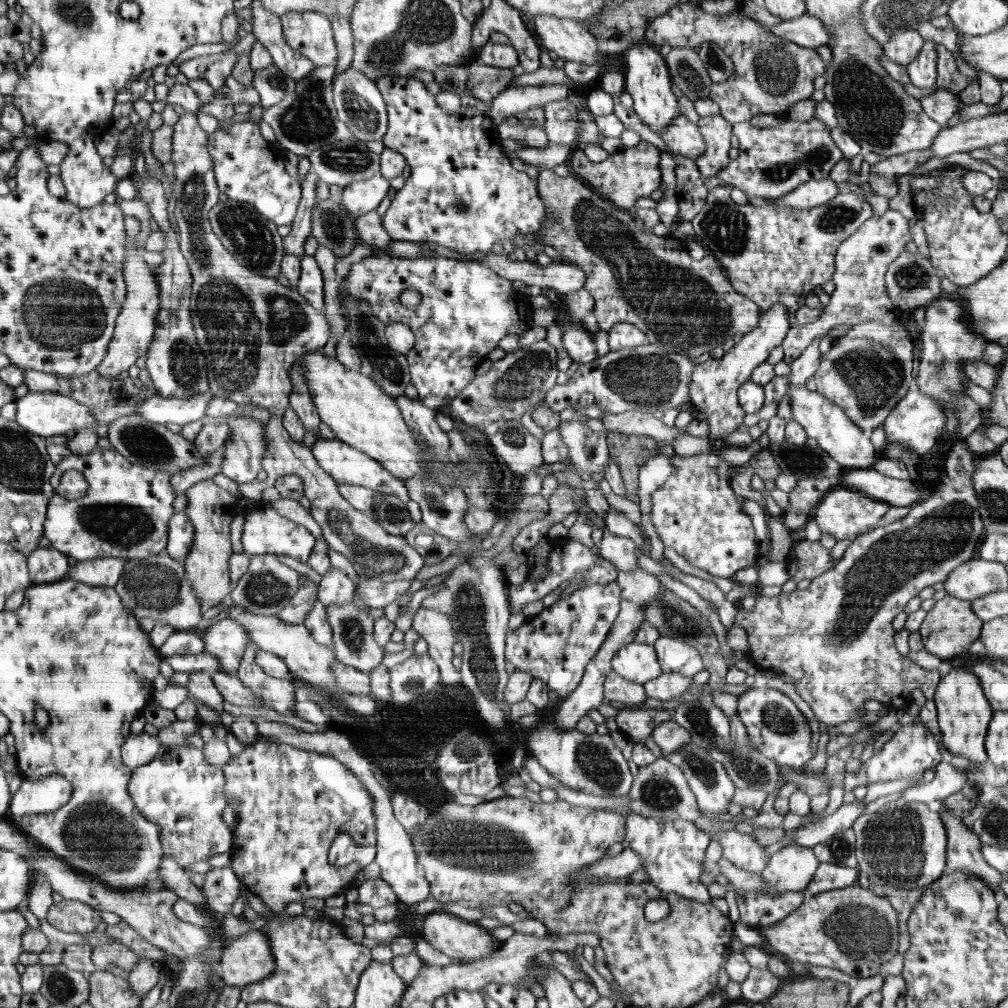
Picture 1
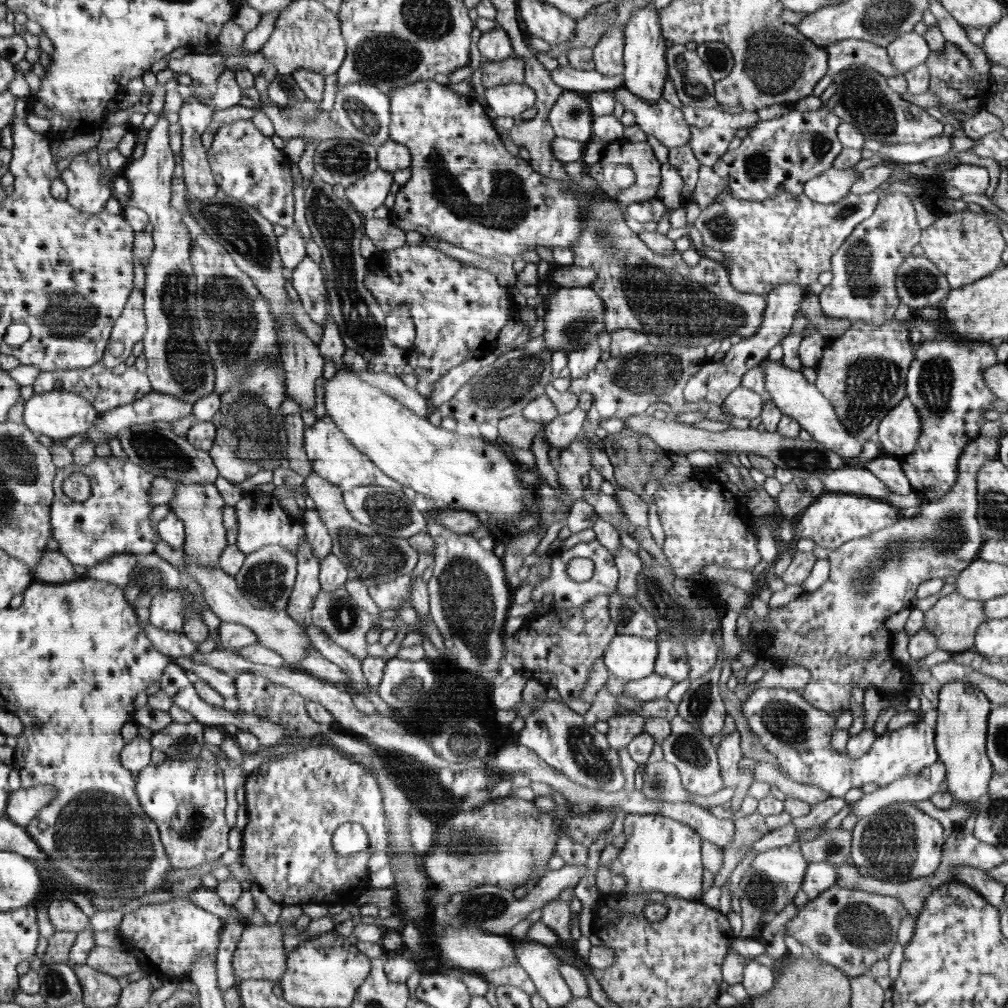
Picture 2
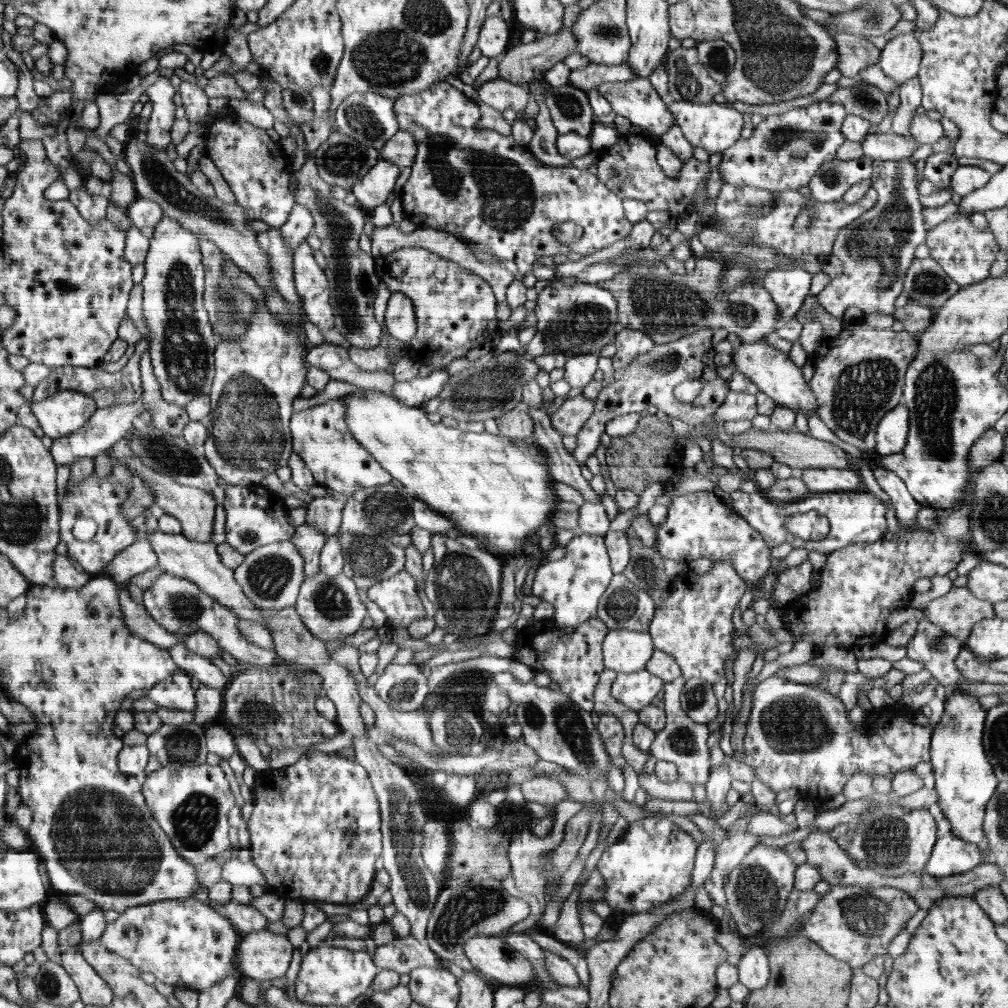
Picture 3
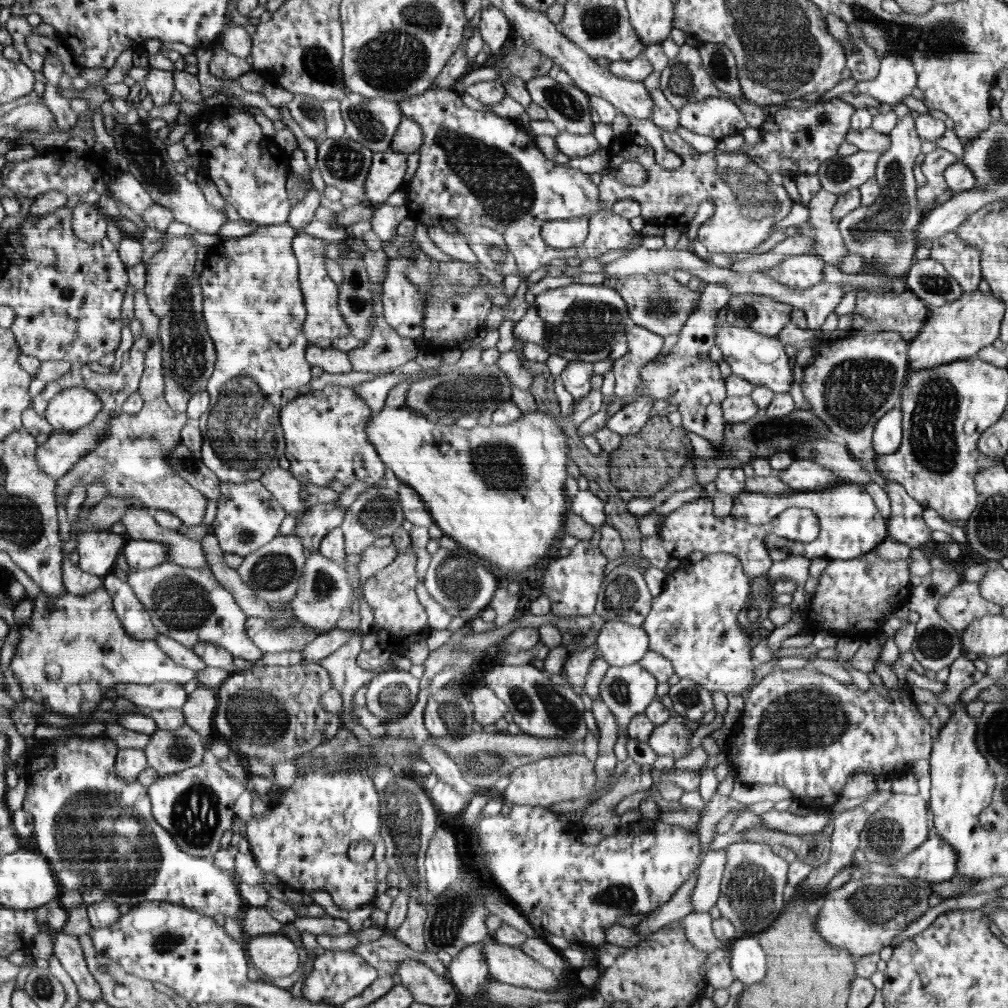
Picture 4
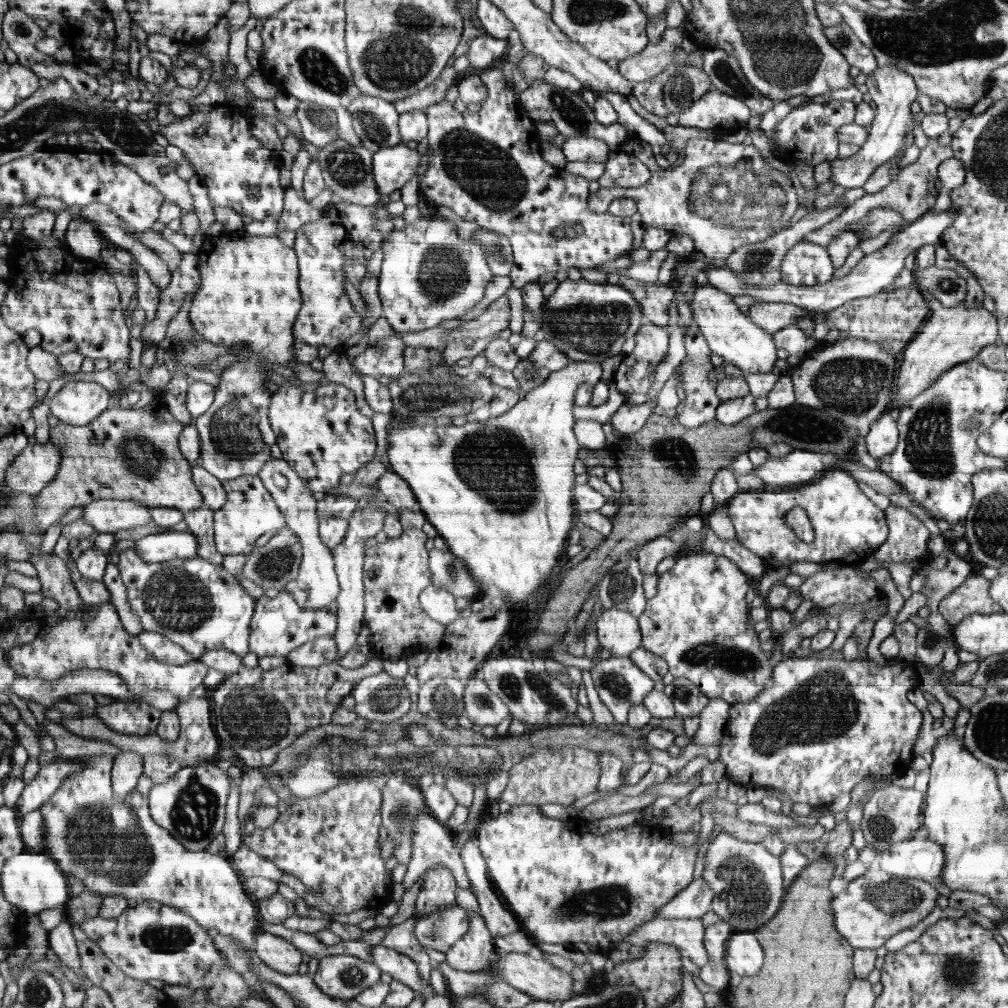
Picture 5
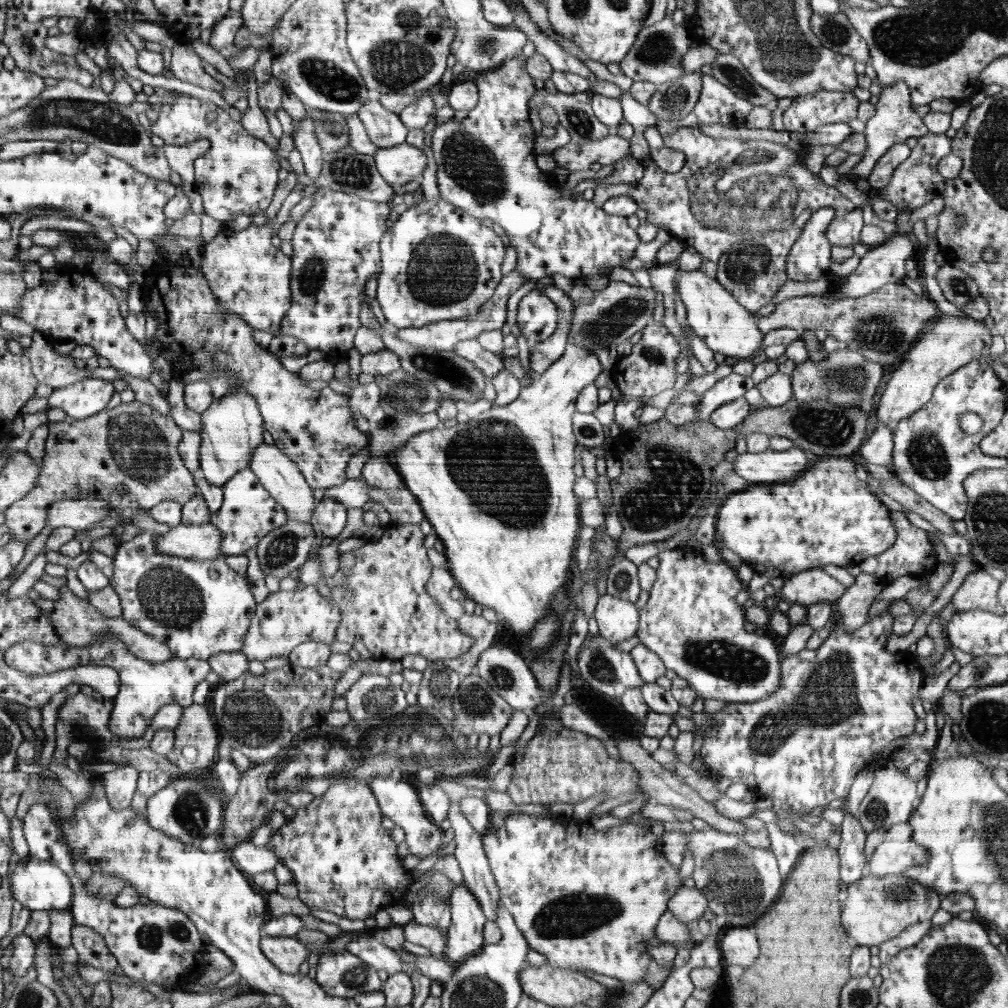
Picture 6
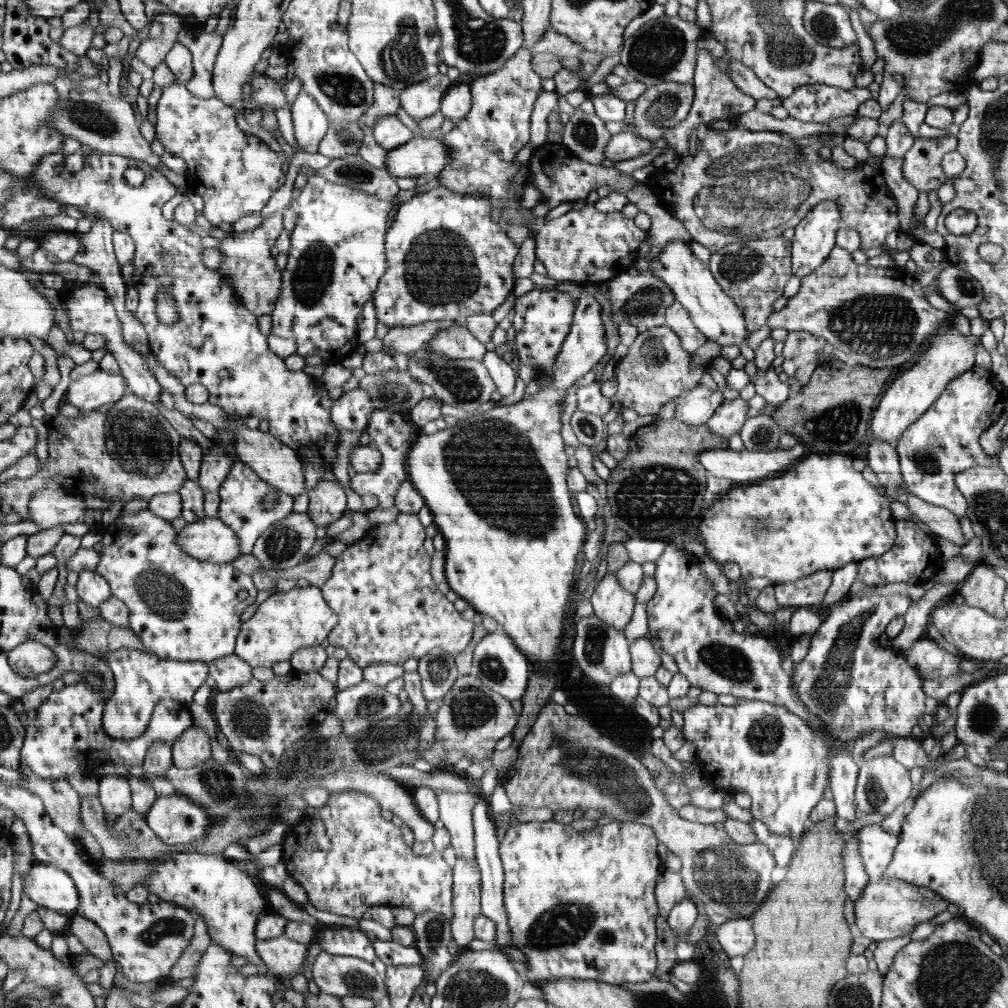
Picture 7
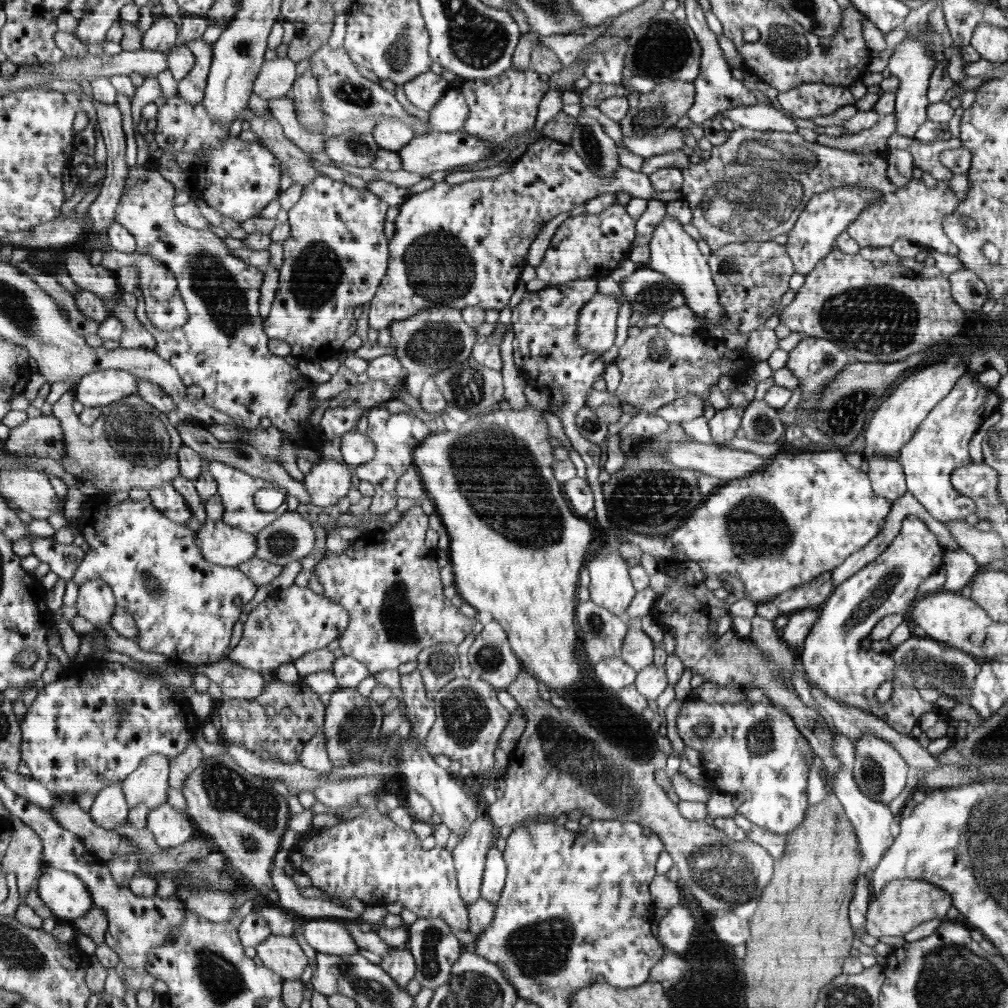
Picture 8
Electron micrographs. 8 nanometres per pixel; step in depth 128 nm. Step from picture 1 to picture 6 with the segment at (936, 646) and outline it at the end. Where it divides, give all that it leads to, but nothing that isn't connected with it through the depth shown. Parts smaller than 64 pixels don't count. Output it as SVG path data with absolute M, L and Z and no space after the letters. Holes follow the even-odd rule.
M984 569L972 572L952 597L954 613L980 609L997 615L1004 614L1005 610L997 595L1000 584Z

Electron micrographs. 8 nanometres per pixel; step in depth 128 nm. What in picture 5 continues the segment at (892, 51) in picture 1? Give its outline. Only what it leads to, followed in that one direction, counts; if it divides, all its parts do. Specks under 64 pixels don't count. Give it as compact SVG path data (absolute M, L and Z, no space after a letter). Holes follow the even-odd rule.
M896 67L877 68L866 80L868 93L871 96L872 104L875 109L875 117L871 124L866 128L868 131L867 141L859 148L856 155L848 159L838 159L830 162L830 178L834 178L837 184L847 190L849 188L860 188L867 183L870 176L880 168L882 164L888 162L902 149L905 143L907 132L912 132L916 128L916 120L910 111L910 105L917 102L919 96L918 88L912 77L906 72L900 71Z

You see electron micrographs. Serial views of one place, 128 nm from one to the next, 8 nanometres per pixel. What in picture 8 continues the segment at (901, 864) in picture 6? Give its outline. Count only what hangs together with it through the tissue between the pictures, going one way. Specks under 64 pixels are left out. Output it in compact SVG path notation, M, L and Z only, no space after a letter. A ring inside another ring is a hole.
M844 766L837 773L836 778L834 778L833 792L838 797L857 834L861 855L864 858L864 862L868 862L868 868L866 868L868 872L866 873L870 884L872 884L871 873L873 869L876 868L882 853L893 843L890 825L894 820L895 814L892 814L888 804L876 802L864 796L863 792L856 786L856 782L854 782L851 766Z

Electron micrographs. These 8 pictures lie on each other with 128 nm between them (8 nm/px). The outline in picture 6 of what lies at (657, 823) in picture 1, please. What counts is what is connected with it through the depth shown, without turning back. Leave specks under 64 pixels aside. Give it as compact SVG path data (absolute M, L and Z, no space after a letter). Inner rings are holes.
M520 812L508 813L508 815L508 819L504 821L501 828L496 828L493 825L489 826L487 834L482 836L482 842L492 874L499 887L500 904L513 916L529 948L544 954L548 959L548 964L552 967L573 969L573 971L592 970L596 974L617 978L618 981L622 981L624 984L643 981L644 976L647 975L647 968L653 959L648 953L648 944L646 942L655 937L656 927L664 911L667 910L668 901L678 888L684 884L679 877L679 869L672 867L668 860L662 856L656 836L648 830L648 827L633 823L623 823L609 829L595 830L590 825L590 822L585 820L576 821L573 819L570 822L555 822L552 819L542 819L540 816Z

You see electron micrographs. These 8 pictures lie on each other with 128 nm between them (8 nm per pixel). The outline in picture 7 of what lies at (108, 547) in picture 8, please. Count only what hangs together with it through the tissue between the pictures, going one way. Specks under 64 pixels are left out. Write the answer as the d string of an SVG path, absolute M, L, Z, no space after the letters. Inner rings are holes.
M142 510L140 514L134 514L134 516L126 516L124 514L118 515L114 524L104 529L103 526L99 526L94 531L106 536L107 539L102 543L102 550L100 550L100 562L96 566L96 573L99 573L102 577L107 578L108 585L111 587L111 592L116 598L119 598L129 608L129 628L134 633L139 634L140 641L144 642L144 649L152 655L159 656L164 660L179 660L179 661L196 661L210 663L213 660L222 659L224 656L230 656L234 653L234 644L238 643L238 632L240 632L240 616L244 614L244 610L256 600L256 588L252 584L252 578L248 574L242 574L238 570L234 570L232 564L223 563L215 564L211 562L200 561L196 557L189 556L180 550L180 546L176 544L176 540L179 537L177 532L170 521L162 520L157 517L150 510ZM240 590L246 590L248 597L245 600L238 599L238 592Z

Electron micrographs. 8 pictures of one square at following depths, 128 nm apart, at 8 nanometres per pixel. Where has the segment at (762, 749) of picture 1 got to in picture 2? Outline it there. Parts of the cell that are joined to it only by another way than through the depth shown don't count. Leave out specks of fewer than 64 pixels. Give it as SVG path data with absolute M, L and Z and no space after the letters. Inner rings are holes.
M758 688L747 695L746 700L742 703L742 709L750 730L758 736L760 744L770 754L776 756L780 764L779 771L794 782L821 788L830 797L843 797L851 788L861 788L864 784L873 783L880 788L905 776L924 775L927 767L939 760L935 747L935 728L931 728L924 720L910 723L898 730L884 731L876 738L868 752L858 759L852 759L846 751L838 752L830 745L832 732L836 729L836 718L826 713L825 710L813 707L797 690Z

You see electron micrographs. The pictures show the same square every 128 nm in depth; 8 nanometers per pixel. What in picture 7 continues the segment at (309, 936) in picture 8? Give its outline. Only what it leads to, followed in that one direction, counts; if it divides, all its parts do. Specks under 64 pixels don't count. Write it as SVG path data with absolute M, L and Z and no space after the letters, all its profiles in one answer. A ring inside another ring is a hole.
M345 925L316 927L315 943L320 944L320 948L328 954L353 956L371 962L377 957L365 933Z

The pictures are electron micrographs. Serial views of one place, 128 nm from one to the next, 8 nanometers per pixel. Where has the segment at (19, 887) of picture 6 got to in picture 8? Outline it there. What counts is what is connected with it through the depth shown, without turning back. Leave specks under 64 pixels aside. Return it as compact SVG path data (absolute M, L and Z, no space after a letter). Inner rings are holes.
M44 866L37 878L39 897L58 920L73 922L87 914L94 900L87 884L76 873Z

